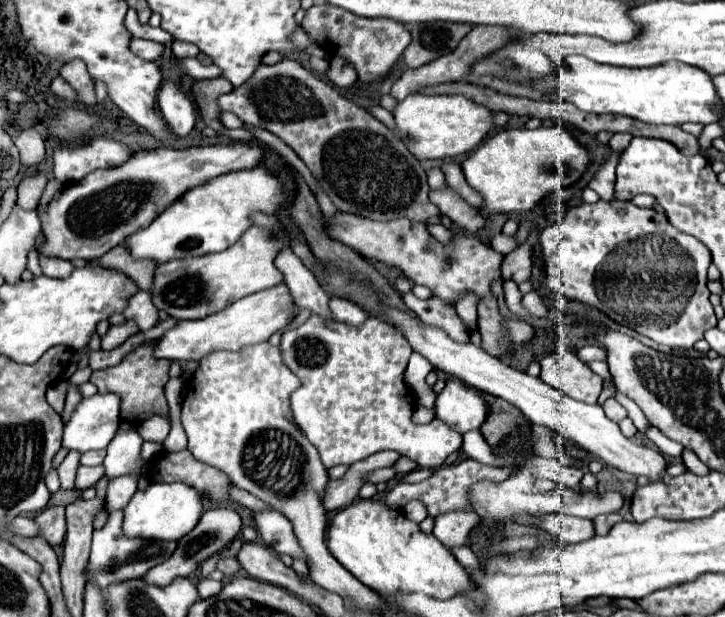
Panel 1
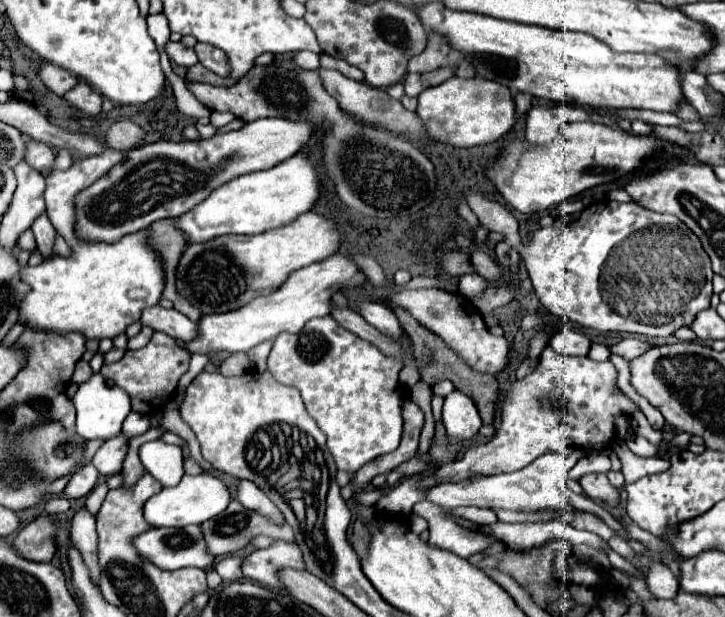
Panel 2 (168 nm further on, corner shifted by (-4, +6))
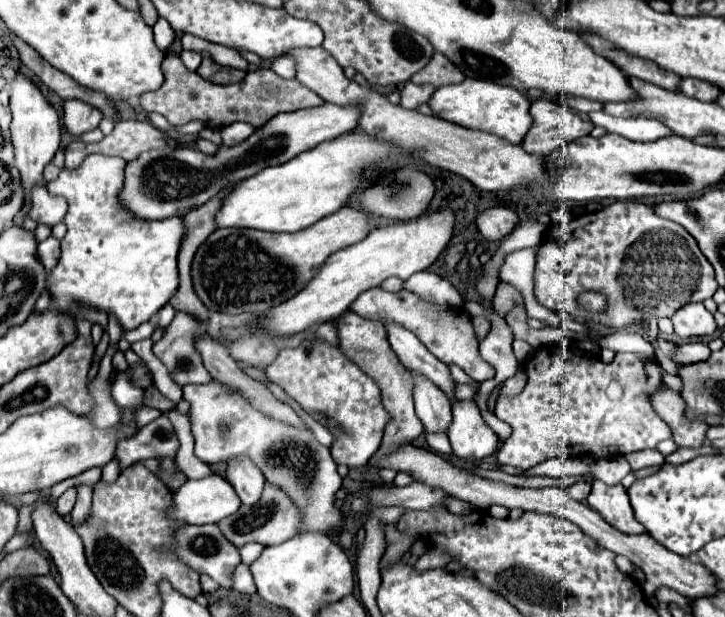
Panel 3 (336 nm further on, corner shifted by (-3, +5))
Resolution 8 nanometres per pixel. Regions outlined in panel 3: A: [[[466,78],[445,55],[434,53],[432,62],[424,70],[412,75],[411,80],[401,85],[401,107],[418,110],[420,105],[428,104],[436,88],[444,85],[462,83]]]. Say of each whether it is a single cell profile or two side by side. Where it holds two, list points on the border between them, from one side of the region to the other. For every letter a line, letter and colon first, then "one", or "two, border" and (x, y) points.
A: two, border (409, 80), (417, 84), (429, 83), (435, 88)

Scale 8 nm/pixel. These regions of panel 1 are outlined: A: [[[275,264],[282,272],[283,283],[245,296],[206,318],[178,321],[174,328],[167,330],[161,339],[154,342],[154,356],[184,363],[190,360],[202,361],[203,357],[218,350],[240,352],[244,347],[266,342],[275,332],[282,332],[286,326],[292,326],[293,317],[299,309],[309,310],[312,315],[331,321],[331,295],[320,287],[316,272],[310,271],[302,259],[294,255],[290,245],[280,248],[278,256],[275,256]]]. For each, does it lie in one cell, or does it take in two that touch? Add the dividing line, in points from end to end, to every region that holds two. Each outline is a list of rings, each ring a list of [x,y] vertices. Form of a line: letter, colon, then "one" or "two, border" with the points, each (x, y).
A: two, border (283, 283), (293, 300), (296, 310)

